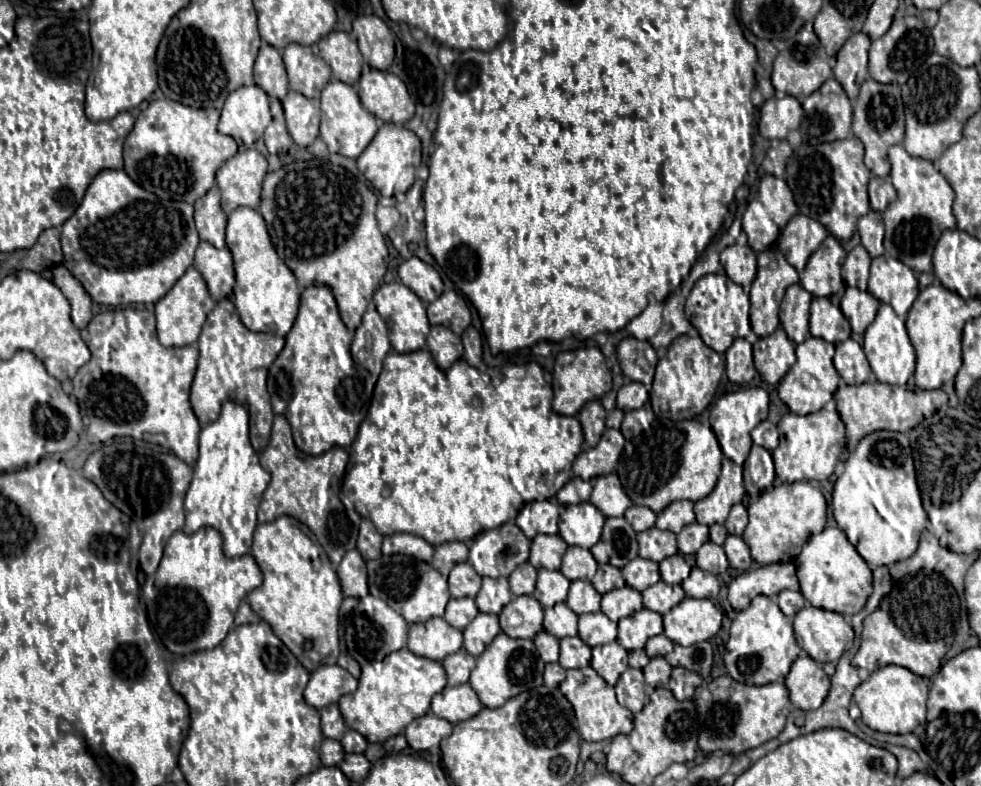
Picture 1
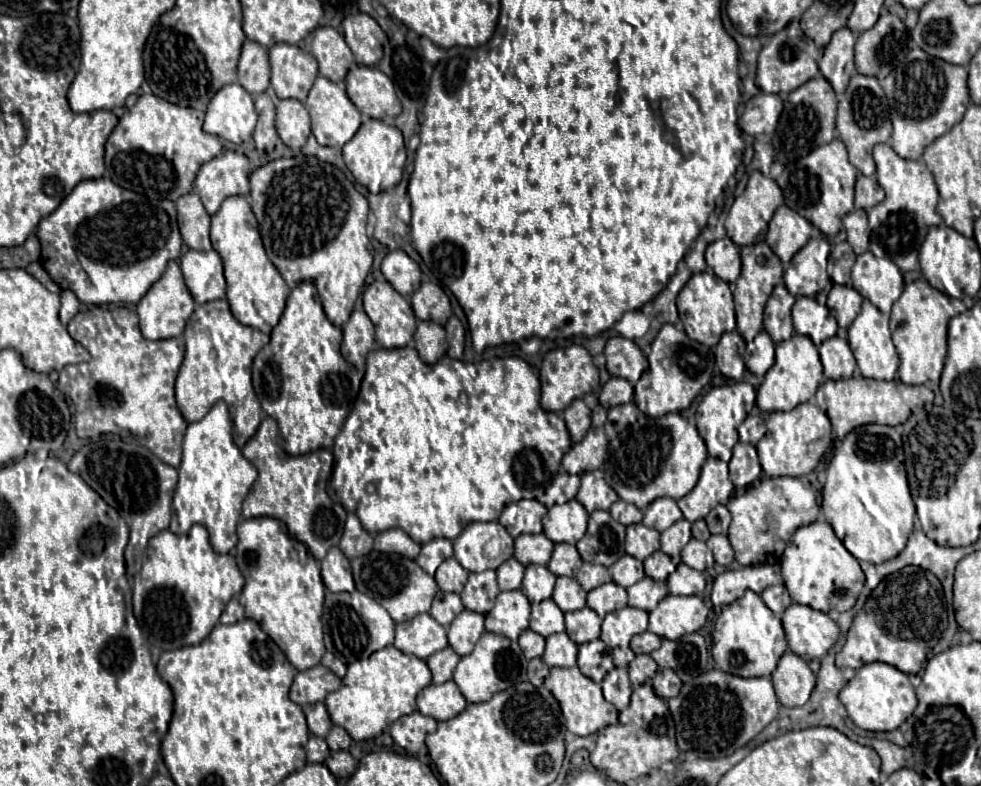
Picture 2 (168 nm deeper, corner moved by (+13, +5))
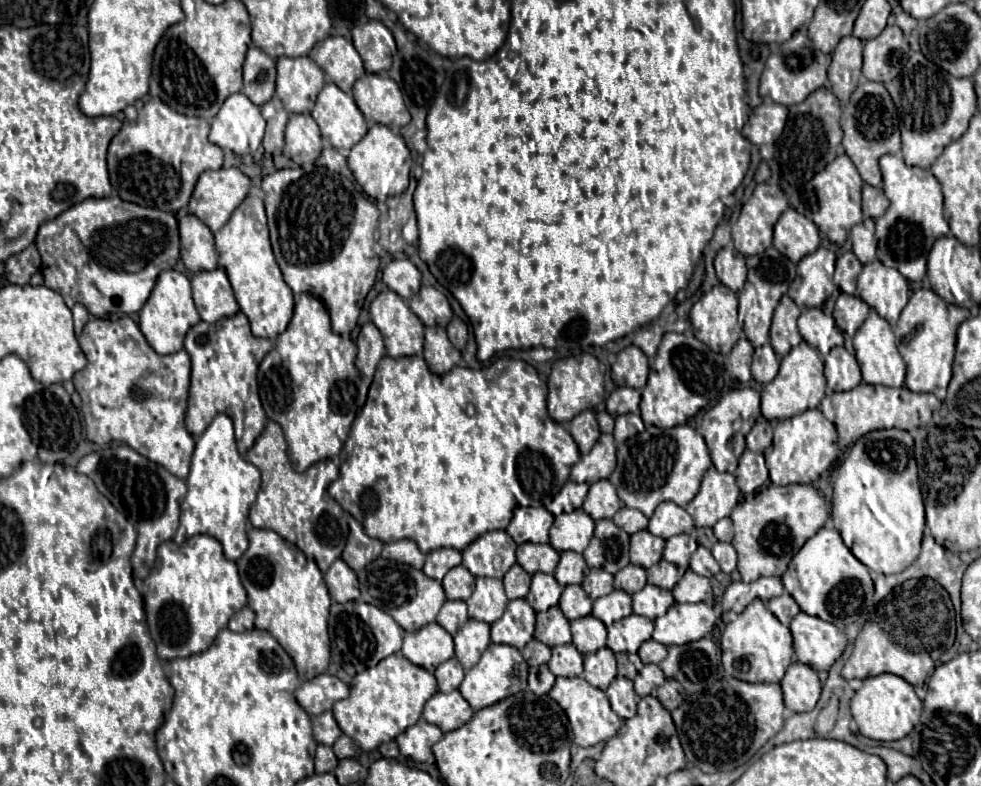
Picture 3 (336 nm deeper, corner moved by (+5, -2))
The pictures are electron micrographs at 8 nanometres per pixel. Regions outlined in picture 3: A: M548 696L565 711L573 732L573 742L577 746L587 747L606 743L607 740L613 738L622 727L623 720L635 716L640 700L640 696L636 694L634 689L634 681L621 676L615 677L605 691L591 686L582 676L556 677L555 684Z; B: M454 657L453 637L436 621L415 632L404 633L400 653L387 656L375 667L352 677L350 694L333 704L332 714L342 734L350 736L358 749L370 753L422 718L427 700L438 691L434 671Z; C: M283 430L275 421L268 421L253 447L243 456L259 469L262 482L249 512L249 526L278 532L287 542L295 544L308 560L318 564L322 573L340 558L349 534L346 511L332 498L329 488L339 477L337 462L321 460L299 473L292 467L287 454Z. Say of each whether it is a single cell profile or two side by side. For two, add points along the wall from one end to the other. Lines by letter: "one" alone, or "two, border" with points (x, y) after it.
A: two, border (605, 691), (604, 694), (610, 703), (610, 707), (622, 720)
B: two, border (400, 653), (412, 663), (420, 665), (433, 673)
C: one

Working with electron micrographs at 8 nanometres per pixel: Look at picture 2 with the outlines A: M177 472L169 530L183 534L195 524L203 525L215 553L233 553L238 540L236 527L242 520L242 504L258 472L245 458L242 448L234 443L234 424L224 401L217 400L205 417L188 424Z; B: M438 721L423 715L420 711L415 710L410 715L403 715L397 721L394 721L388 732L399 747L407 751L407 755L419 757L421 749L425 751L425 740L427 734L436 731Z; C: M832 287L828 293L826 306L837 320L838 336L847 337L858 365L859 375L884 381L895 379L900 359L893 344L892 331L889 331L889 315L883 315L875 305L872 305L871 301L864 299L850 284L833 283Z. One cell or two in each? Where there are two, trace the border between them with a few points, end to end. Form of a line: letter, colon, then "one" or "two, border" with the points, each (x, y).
A: one
B: one
C: two, border (864, 299), (860, 310), (847, 328), (847, 336)

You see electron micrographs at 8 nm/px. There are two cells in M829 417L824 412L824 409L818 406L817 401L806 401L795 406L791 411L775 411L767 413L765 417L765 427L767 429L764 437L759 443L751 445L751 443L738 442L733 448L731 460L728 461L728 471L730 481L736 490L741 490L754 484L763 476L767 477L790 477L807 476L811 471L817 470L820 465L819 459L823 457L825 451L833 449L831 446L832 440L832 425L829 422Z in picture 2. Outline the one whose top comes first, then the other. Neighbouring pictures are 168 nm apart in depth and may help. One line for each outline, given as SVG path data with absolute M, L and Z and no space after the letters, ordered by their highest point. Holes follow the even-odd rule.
M806 401L795 406L791 411L775 411L767 413L764 437L754 445L758 453L759 463L763 476L790 477L807 476L817 470L819 459L825 451L833 449L832 425L824 409L818 406L817 401Z
M751 443L735 444L731 460L728 461L728 471L730 481L736 490L758 482L763 474L756 447Z

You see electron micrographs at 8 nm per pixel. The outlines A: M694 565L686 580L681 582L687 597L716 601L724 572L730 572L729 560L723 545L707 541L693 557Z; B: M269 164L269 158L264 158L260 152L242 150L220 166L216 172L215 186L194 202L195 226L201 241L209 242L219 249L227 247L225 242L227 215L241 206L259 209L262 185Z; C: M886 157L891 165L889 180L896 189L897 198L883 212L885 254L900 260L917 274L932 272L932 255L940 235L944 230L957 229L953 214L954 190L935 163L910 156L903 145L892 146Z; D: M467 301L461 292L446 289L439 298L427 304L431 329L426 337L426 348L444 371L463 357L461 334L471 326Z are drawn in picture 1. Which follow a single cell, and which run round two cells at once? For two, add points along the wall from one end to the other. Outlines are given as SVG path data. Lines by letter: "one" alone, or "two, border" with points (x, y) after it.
A: two, border (693, 565), (706, 571), (719, 577)
B: two, border (215, 185), (219, 189), (220, 207), (227, 214)
C: one
D: two, border (431, 325), (445, 325), (460, 335)

